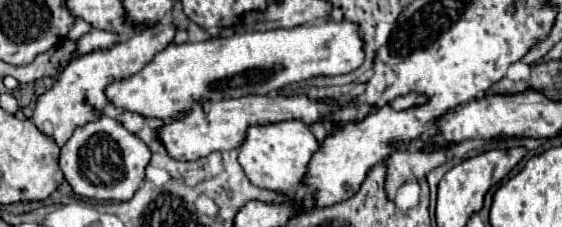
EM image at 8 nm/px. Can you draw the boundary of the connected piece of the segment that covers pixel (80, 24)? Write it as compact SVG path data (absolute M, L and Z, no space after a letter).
M76 19L76 23L74 23L74 27L70 29L70 33L68 33L68 41L76 41L78 37L82 37L86 31L90 31L92 27L86 23L86 21L82 21L82 19Z

